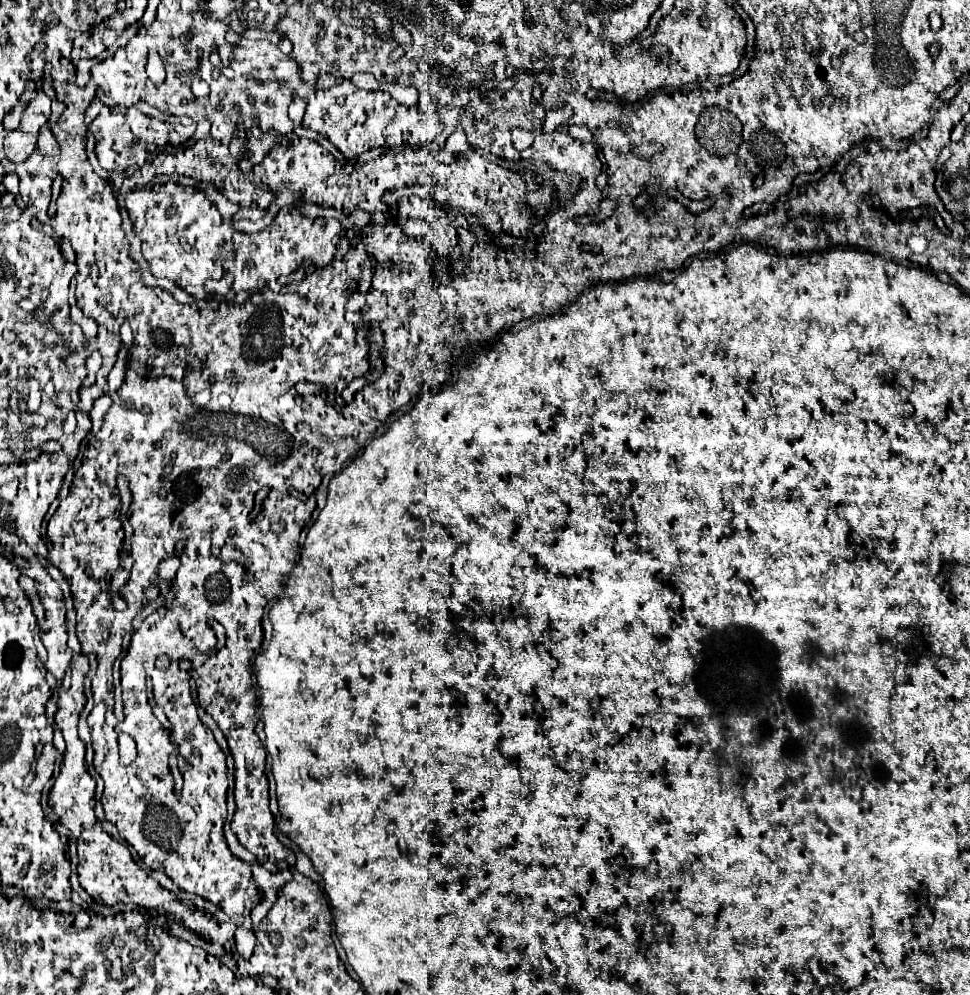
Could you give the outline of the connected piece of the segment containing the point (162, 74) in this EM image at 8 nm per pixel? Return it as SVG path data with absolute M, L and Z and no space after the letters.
M155 51L148 54L146 72L148 77L156 84L163 83L166 78L165 64Z

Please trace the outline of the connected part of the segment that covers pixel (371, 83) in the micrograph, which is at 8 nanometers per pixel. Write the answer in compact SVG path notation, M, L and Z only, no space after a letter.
M356 73L350 81L359 89L376 90L380 87L385 87L387 84L380 83L375 79L372 74Z

